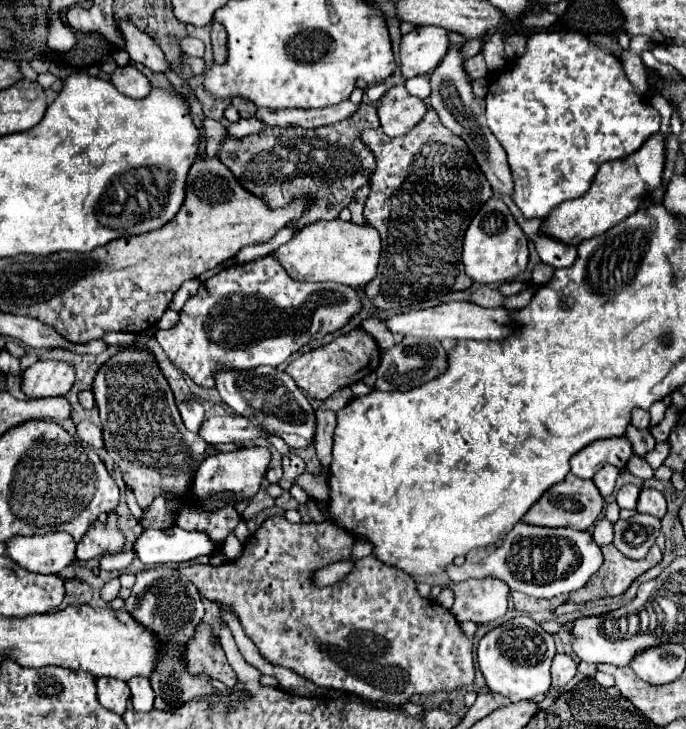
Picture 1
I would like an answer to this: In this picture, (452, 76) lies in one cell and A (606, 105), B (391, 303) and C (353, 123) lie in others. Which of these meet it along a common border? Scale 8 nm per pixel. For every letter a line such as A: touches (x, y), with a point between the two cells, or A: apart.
A: touches (501, 146)
B: touches (465, 144)
C: apart

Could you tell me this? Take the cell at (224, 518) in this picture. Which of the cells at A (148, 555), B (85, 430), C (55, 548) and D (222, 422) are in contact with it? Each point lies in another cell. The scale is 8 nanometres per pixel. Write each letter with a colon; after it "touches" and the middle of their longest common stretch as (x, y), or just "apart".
A: touches (198, 530)
B: touches (102, 437)
C: apart
D: touches (203, 439)

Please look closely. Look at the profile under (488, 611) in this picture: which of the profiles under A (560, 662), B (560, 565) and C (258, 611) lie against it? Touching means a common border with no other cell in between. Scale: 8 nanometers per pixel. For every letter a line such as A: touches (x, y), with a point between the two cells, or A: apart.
A: apart
B: touches (486, 576)
C: touches (454, 617)

